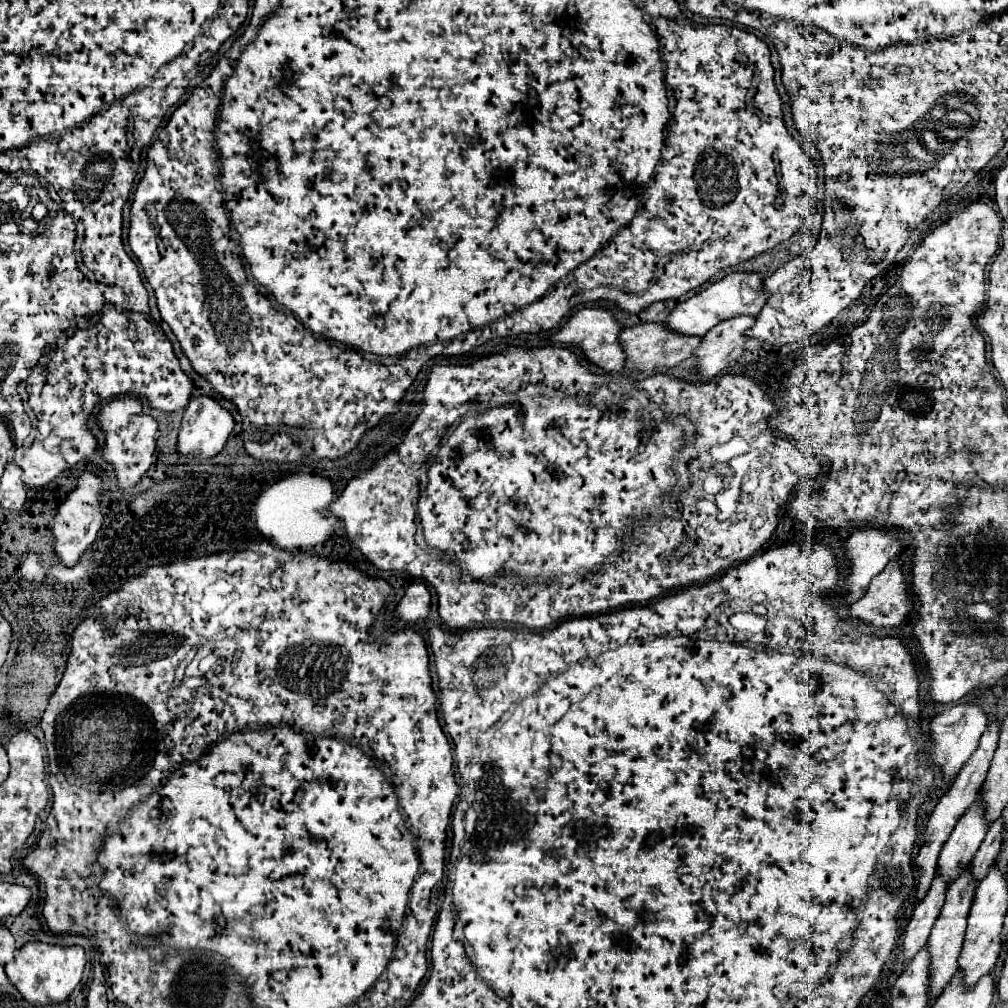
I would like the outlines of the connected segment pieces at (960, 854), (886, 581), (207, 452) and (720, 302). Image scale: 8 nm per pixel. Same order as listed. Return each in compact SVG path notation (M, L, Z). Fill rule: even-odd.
M976 801L966 815L954 827L950 839L944 843L938 857L938 873L944 877L946 885L950 885L964 867L970 865L970 859L978 851L982 839L986 837L986 823L982 815L982 805Z
M890 561L888 567L882 571L882 575L876 575L870 581L870 587L868 587L866 595L860 601L850 605L848 617L858 619L858 621L868 623L868 625L874 625L874 627L898 627L906 619L906 615L914 609L914 599L916 597L910 593L908 585L906 585L900 563Z
M210 397L192 399L188 409L184 411L176 451L180 455L192 455L196 459L210 459L210 457L214 457L222 451L222 447L226 445L228 435L232 433L232 429L234 429L234 417L230 415L230 411L220 407L218 401L214 401Z
M730 273L724 279L708 285L694 297L686 299L684 303L678 303L676 309L668 315L664 325L678 335L704 335L720 321L734 319L740 315L756 317L764 303L766 303L766 293L762 291L762 277L758 273Z

